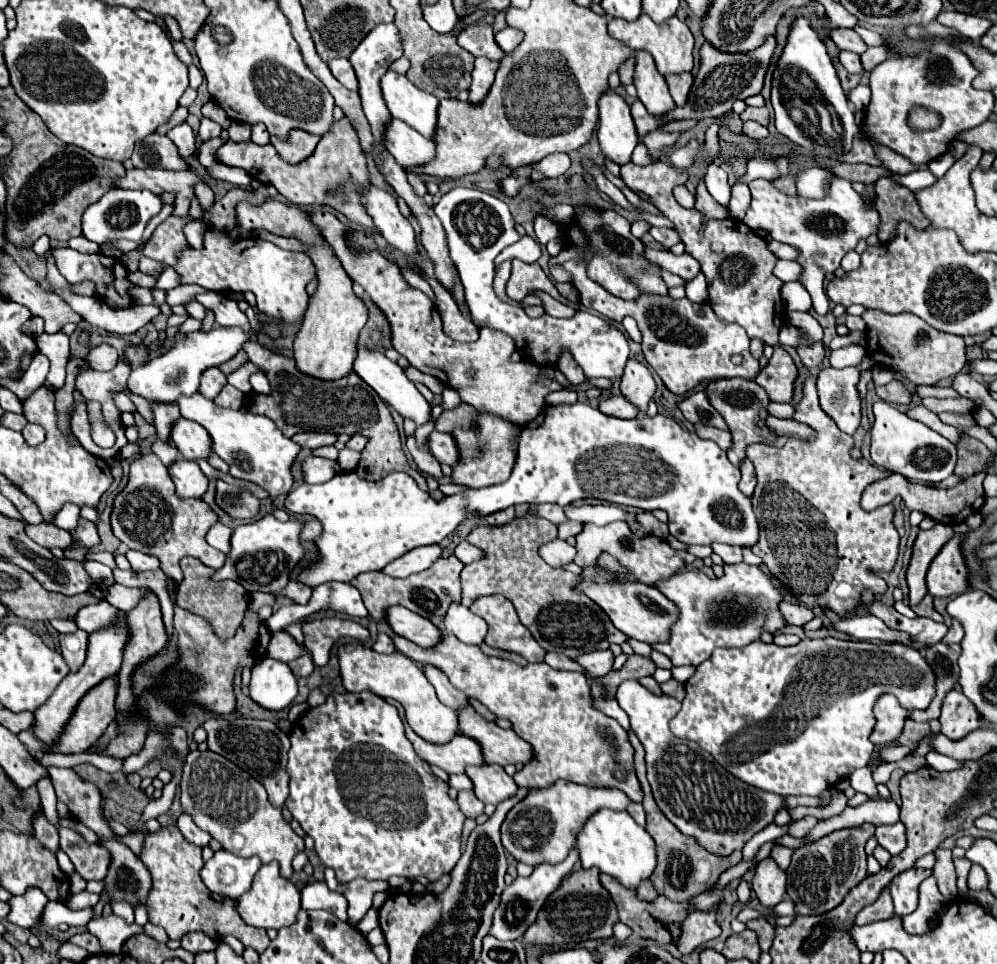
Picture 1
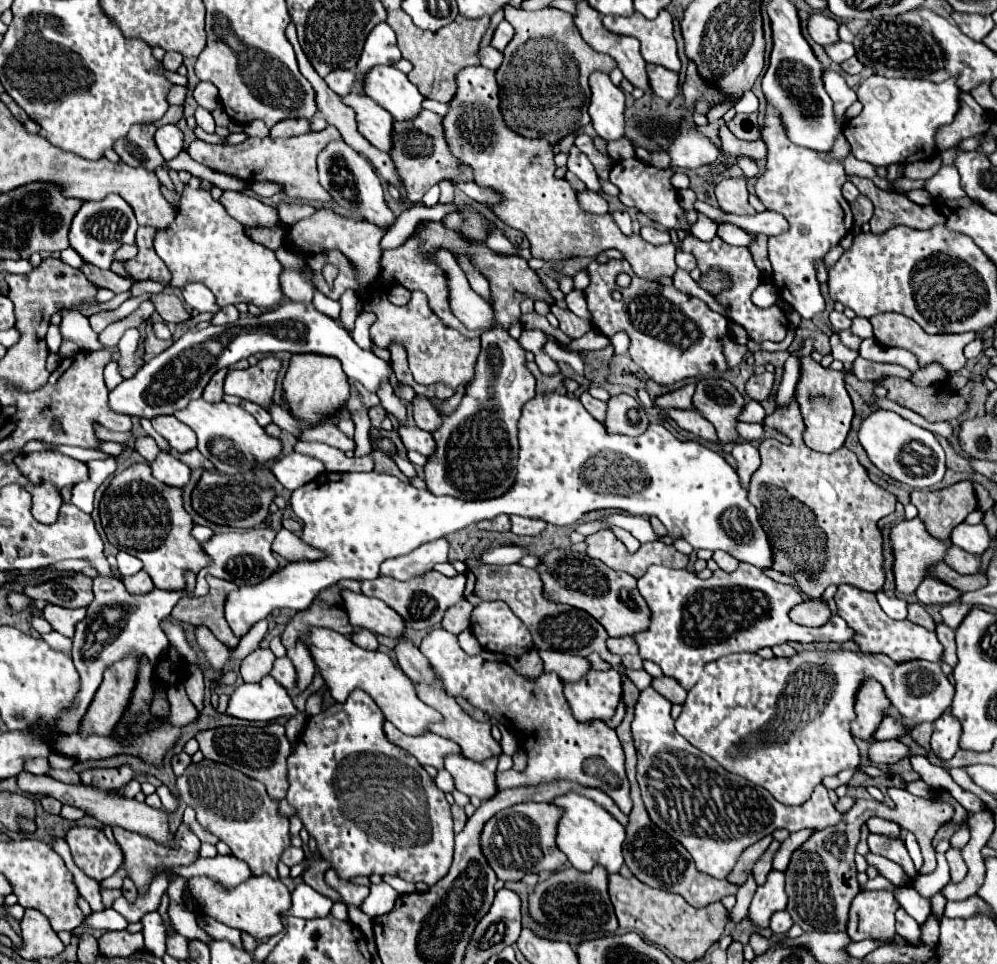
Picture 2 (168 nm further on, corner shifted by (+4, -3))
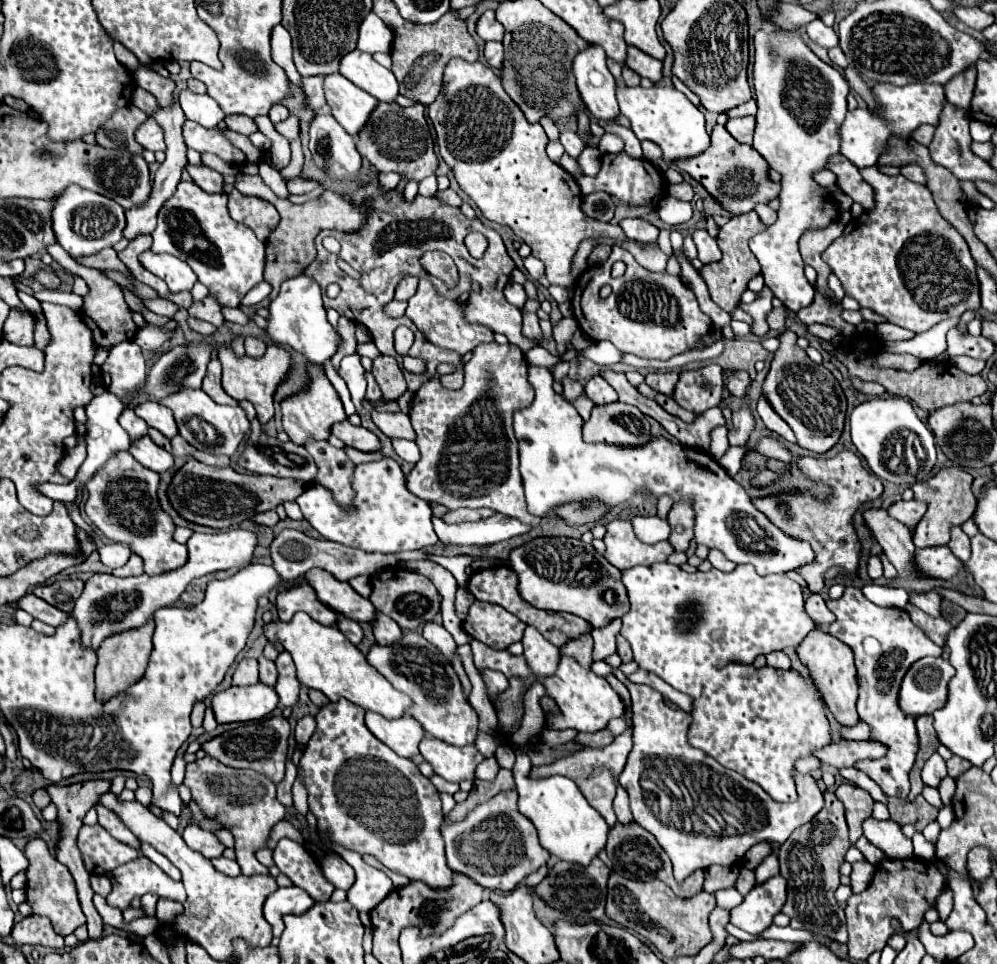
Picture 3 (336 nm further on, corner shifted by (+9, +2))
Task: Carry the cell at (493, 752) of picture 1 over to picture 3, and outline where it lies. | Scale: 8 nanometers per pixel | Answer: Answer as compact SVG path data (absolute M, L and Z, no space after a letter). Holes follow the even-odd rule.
M411 631L405 633L403 639L395 645L387 645L387 647L373 645L371 651L367 653L367 661L383 677L387 677L395 689L403 691L413 699L415 705L409 709L409 713L423 725L423 729L429 735L455 747L465 747L475 743L479 731L477 713L465 699L461 691L461 683L451 663L443 659L443 655L439 655L439 651L431 647L431 643L427 643L425 637Z

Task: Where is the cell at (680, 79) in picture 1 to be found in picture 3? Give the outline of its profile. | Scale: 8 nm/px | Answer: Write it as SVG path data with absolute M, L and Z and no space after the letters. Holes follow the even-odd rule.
M629 47L627 51L627 67L639 73L641 77L651 79L653 83L659 83L663 79L663 63L645 55L637 47Z

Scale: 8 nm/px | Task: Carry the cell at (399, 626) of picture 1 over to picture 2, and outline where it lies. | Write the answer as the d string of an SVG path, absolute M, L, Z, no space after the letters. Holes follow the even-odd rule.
M344 590L340 594L342 608L348 612L348 620L352 626L366 628L374 634L384 634L392 638L404 636L404 620L382 600L356 594L352 590Z

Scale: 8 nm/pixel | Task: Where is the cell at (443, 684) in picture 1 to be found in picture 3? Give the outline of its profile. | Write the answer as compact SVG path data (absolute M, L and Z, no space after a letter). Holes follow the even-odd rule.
M377 615L375 623L373 623L373 633L375 633L375 639L379 645L393 645L403 637L401 627L383 615Z

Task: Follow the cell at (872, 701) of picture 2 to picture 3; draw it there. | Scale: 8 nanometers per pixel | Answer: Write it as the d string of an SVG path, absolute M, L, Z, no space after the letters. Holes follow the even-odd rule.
M817 627L817 631L811 631L811 635L803 639L803 643L797 647L797 653L799 653L799 659L809 667L811 679L819 683L819 691L823 691L825 703L829 711L833 713L833 717L845 727L857 725L859 721L859 715L857 715L859 681L857 681L857 667L855 667L851 647L847 647L843 641L835 639L833 635L823 633L823 629Z

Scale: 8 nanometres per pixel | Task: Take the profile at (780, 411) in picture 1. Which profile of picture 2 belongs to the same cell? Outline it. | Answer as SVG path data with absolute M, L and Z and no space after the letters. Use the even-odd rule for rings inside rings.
M750 400L748 406L744 408L744 412L740 412L740 418L738 422L750 422L750 424L762 424L764 422L764 408L756 402L756 400Z

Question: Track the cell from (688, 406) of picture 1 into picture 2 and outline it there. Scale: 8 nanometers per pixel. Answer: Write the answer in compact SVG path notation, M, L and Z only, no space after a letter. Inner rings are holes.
M686 384L674 392L662 394L658 396L654 402L660 408L680 408L680 410L688 410L692 408L692 394L694 394L694 384Z

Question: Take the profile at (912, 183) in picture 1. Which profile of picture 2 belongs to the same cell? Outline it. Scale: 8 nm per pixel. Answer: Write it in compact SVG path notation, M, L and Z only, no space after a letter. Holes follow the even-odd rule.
M942 166L942 170L926 180L926 192L934 198L948 198L958 200L964 198L966 192L960 186L960 174L952 166Z

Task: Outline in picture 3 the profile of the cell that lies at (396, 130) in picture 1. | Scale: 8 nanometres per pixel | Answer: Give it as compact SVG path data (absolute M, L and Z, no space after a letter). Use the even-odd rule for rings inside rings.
M331 73L325 77L325 99L331 107L331 115L355 139L367 125L375 107L379 105L379 101L373 95L365 93L339 73Z

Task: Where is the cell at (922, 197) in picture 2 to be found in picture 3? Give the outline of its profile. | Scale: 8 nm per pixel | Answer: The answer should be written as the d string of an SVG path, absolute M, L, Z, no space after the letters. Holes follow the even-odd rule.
M877 165L859 169L861 177L873 187L875 191L875 209L865 211L859 219L853 219L843 235L835 239L823 253L823 261L831 267L831 271L841 281L845 295L853 297L859 307L867 307L889 323L905 327L913 333L929 331L933 325L961 317L965 311L977 311L981 307L981 291L979 291L979 277L977 265L969 253L965 239L947 223L933 201L931 191L925 185L913 183L903 175L889 177L879 171Z

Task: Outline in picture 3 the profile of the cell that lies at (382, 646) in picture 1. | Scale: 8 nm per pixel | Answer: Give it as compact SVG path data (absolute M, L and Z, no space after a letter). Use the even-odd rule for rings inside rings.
M339 615L337 627L339 627L339 631L341 631L353 645L359 645L359 643L361 643L361 639L363 639L363 629L361 629L361 625L359 625L357 621Z

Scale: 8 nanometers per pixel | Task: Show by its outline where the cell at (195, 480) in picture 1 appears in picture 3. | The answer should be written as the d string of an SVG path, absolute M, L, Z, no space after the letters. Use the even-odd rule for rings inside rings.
M143 437L133 441L131 445L131 455L147 469L155 471L155 473L165 473L173 467L173 455L169 451L165 451L163 447L155 445L151 441L151 437Z

